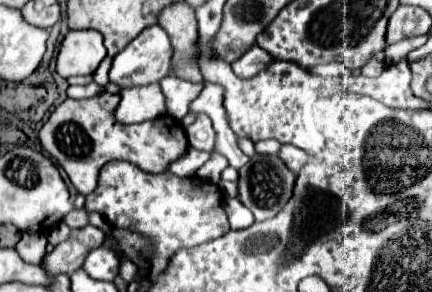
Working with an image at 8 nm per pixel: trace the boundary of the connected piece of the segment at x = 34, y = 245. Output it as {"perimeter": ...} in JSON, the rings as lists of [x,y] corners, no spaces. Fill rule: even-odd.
{"perimeter":[[[26,233],[18,241],[16,251],[20,253],[20,257],[26,263],[40,265],[42,259],[44,259],[44,255],[46,255],[46,237],[44,235],[38,235],[38,233]]]}

